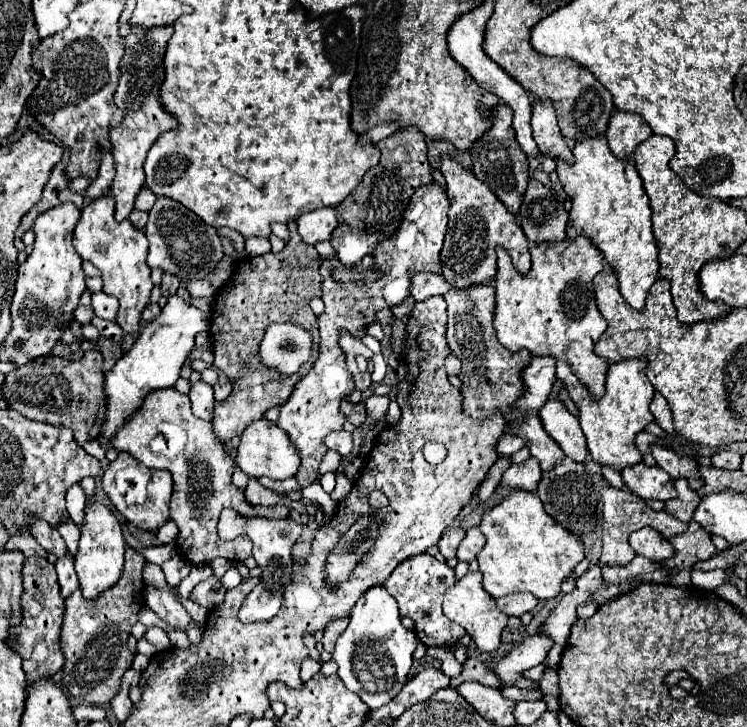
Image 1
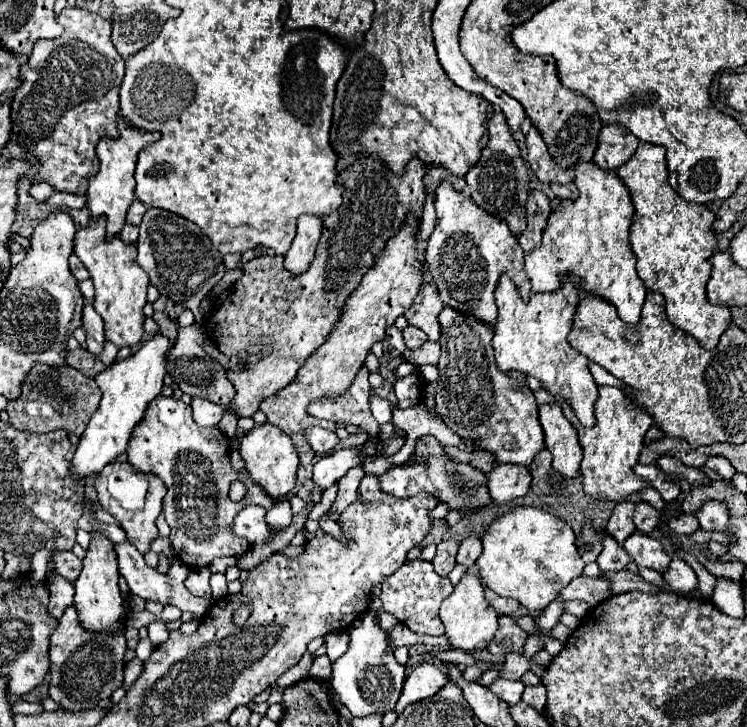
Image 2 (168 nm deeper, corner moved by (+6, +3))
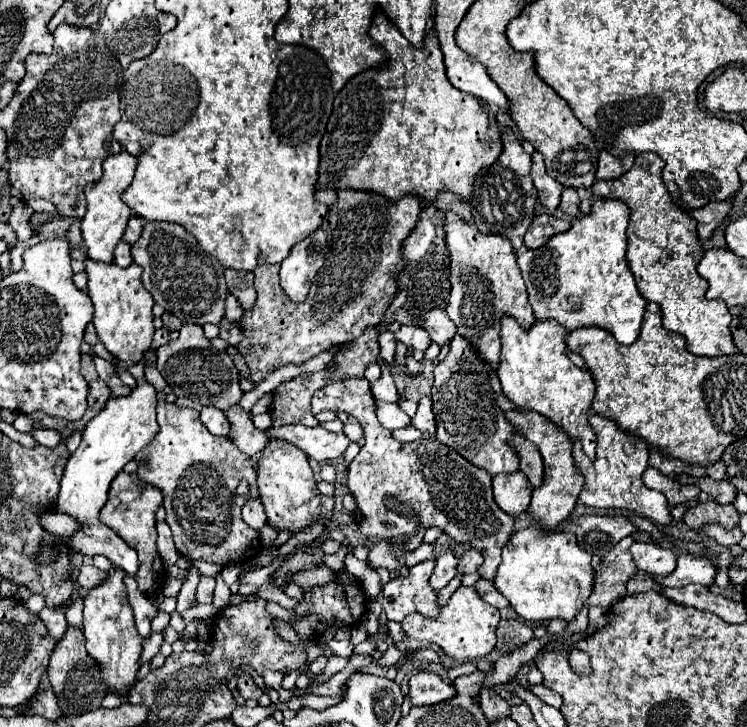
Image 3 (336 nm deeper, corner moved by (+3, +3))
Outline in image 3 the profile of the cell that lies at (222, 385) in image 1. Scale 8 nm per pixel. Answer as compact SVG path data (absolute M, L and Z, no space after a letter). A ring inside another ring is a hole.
M183 324L175 342L157 348L157 368L177 396L187 396L201 406L215 406L227 412L243 396L239 374L231 356L227 352L215 350L199 324Z

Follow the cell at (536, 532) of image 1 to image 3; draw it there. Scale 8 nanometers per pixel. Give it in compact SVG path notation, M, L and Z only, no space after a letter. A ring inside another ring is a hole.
M527 526L523 530L517 530L503 546L503 560L497 568L493 584L511 602L515 612L525 620L541 624L551 618L563 618L571 622L593 592L591 556L577 546L573 532L543 532L541 528Z

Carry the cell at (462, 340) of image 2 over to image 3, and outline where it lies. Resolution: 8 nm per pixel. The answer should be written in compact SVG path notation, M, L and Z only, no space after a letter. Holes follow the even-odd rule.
M457 332L449 342L447 358L435 366L431 400L437 420L437 440L459 452L471 464L485 468L491 476L495 476L519 470L519 456L511 446L511 438L521 436L521 432L505 418L505 412L493 398L493 390L487 390L491 388L491 376L491 366L479 356L477 348Z

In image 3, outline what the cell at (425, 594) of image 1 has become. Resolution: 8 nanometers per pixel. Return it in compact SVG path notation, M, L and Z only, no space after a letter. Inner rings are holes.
M425 560L409 570L409 576L395 576L383 586L381 606L387 620L403 622L405 616L419 612L425 618L435 618L441 614L437 604L439 592L431 588L429 576L435 568L433 560Z

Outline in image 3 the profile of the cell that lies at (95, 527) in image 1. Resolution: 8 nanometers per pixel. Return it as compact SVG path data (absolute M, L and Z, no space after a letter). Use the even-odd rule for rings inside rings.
M121 568L109 570L107 578L99 586L91 588L83 598L83 636L87 640L87 652L99 660L103 668L103 680L107 680L109 690L119 694L133 684L139 668L137 660L143 650L143 640L135 630L133 610L127 600L123 576L125 572Z

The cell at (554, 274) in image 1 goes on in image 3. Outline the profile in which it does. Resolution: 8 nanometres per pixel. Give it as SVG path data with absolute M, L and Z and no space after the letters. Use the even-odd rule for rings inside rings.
M511 316L501 318L501 358L497 376L505 396L521 410L537 410L551 422L567 430L571 440L581 438L587 456L595 458L595 432L587 420L595 396L595 380L585 368L577 368L567 358L565 326L557 320L535 320L531 328L523 328Z

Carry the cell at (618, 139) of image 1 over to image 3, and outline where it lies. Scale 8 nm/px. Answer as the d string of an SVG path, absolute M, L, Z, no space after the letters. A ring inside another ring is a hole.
M601 152L599 162L597 162L597 178L601 180L611 180L621 174L625 174L633 166L635 154L627 152L625 156L613 156L611 152Z

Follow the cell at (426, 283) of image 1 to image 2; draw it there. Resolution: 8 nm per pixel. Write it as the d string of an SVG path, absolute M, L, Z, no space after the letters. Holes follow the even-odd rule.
M422 284L412 308L408 308L408 312L404 312L404 318L412 326L426 332L432 342L438 342L438 338L440 338L438 314L442 312L442 308L444 308L444 304L438 296L438 290L430 284Z

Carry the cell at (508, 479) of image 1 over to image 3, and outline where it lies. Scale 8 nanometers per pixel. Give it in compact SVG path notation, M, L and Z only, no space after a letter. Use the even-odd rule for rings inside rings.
M519 470L513 474L493 476L493 494L495 494L497 506L503 512L517 516L529 508L533 488L531 488L531 482L527 480L527 476Z

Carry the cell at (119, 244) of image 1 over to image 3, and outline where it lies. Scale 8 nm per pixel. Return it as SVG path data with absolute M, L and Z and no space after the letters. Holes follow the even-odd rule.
M85 258L85 272L89 276L89 298L95 308L93 324L99 340L111 354L121 360L119 370L141 362L143 354L151 346L151 338L155 332L151 312L153 296L145 290L141 282L141 268L137 264L131 264L129 268L119 268L115 262L105 264Z

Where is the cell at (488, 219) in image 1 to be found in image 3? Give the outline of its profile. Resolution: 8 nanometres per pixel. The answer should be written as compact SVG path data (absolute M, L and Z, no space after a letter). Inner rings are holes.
M445 212L445 242L449 248L449 302L447 316L457 324L461 336L477 344L481 356L497 368L499 362L499 320L503 314L517 318L523 326L531 326L535 316L527 300L525 280L517 266L517 254L511 242L497 234L481 234L471 222L465 222L455 212Z

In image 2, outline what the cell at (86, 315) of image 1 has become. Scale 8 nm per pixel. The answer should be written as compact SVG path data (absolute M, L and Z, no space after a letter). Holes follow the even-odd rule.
M88 304L84 306L84 316L82 316L82 326L86 330L86 350L100 358L100 352L104 348L104 324L102 324L102 318L98 316L98 312Z

